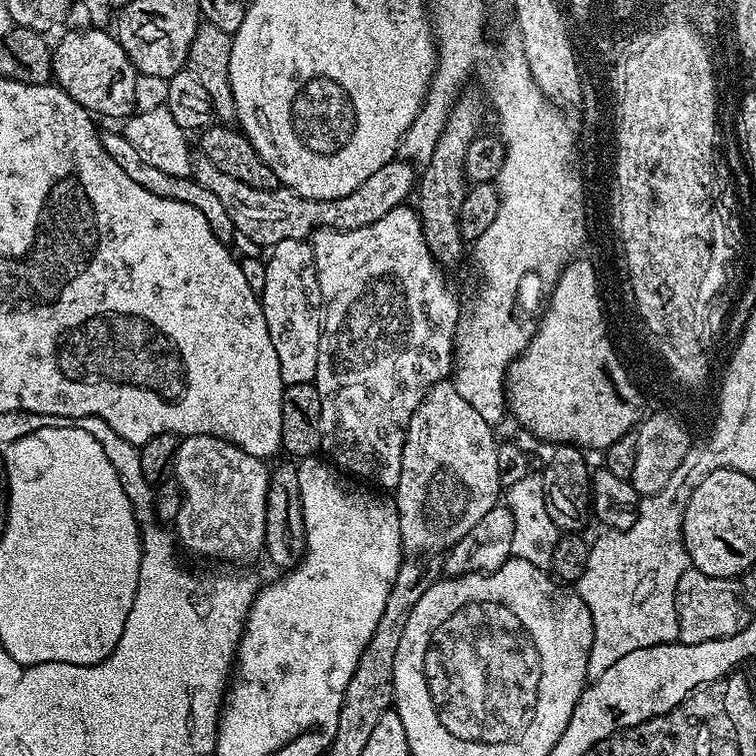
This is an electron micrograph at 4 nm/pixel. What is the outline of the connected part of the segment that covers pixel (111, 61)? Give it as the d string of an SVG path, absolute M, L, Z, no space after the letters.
M88 26L85 32L68 32L57 44L55 41L52 74L62 91L90 114L127 118L137 111L135 80L138 73L111 31Z

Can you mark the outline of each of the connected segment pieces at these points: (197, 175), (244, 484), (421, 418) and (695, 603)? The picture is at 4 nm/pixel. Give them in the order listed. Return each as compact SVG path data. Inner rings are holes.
M203 154L193 155L192 176L206 186L206 190L218 194L241 237L244 235L246 239L265 246L287 240L308 240L318 228L345 232L370 226L370 222L378 222L378 218L386 218L390 210L401 207L407 201L404 199L413 195L418 184L417 169L404 158L386 162L386 166L382 166L382 170L374 170L374 174L370 174L370 178L366 178L358 190L333 200L307 200L283 186L275 188L273 192L258 190L246 182L238 182L238 178L230 178L230 174L218 170L218 166L214 166L214 162Z
M217 436L183 437L176 451L174 479L184 491L182 510L178 510L174 521L174 535L185 553L205 556L212 560L248 560L264 547L266 530L266 490L270 468L254 454L246 454L238 446Z
M451 379L442 380L440 383L434 385L426 394L424 401L418 406L418 410L414 410L414 414L408 423L406 438L404 439L400 477L394 489L394 499L396 509L398 510L398 522L402 530L402 542L404 543L405 553L412 554L412 552L440 551L440 553L443 553L460 541L460 539L501 499L502 487L500 485L500 473L498 472L498 437L496 438L495 434L492 432L495 432L493 425L486 423L482 418L482 414L478 414L478 410L474 410L474 406L470 406L470 402L466 402L466 398L462 398L462 394L458 394L456 385Z
M691 566L682 574L682 578L678 578L676 613L680 623L681 644L710 642L733 636L741 632L750 619L750 610L740 596L735 579L714 578L710 574L702 574L702 570Z

